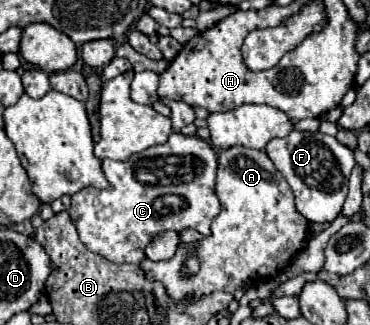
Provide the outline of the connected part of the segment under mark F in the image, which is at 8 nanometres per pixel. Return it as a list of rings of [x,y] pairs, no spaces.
[[[293,130],[285,138],[275,138],[267,144],[267,156],[275,168],[285,176],[295,192],[297,210],[309,222],[333,222],[343,208],[347,196],[347,182],[353,170],[353,150],[339,144],[333,136],[323,132],[297,132]]]

